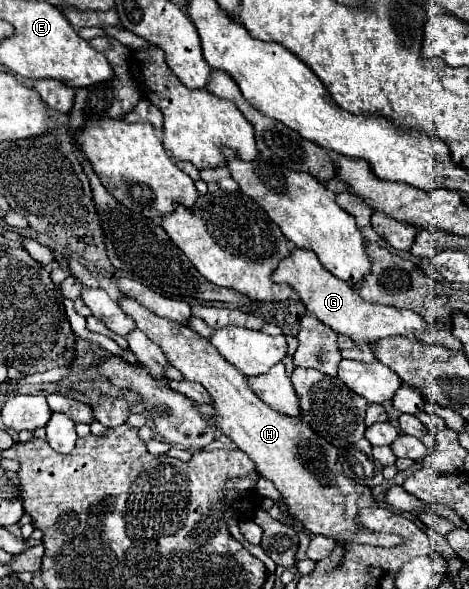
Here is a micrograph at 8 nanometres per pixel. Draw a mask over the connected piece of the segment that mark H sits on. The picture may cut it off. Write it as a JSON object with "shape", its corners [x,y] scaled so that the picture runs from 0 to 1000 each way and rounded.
{"shape":[[[258,504],[249,518],[288,542],[292,555],[343,589],[352,606],[369,623],[377,623],[399,647],[429,650],[458,681],[458,698],[467,708],[458,722],[548,789],[548,800],[586,820],[616,871],[663,905],[693,908],[714,919],[748,915],[753,922],[795,925],[795,929],[846,929],[859,922],[855,908],[838,905],[795,905],[778,902],[761,888],[761,874],[778,861],[800,861],[791,830],[761,823],[731,806],[719,786],[719,762],[663,732],[638,708],[612,708],[574,688],[565,688],[527,654],[527,643],[505,623],[480,613],[463,593],[407,562],[403,555],[356,545],[339,535],[318,531],[292,508]]]}

